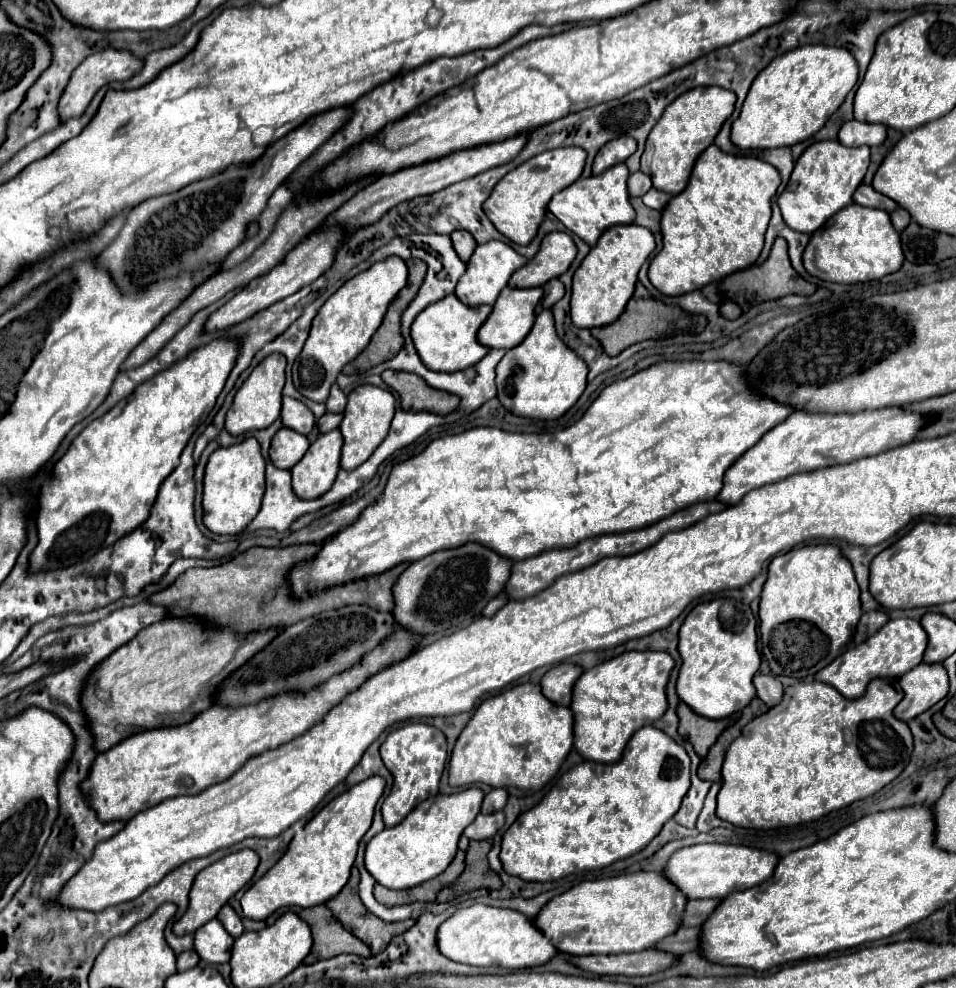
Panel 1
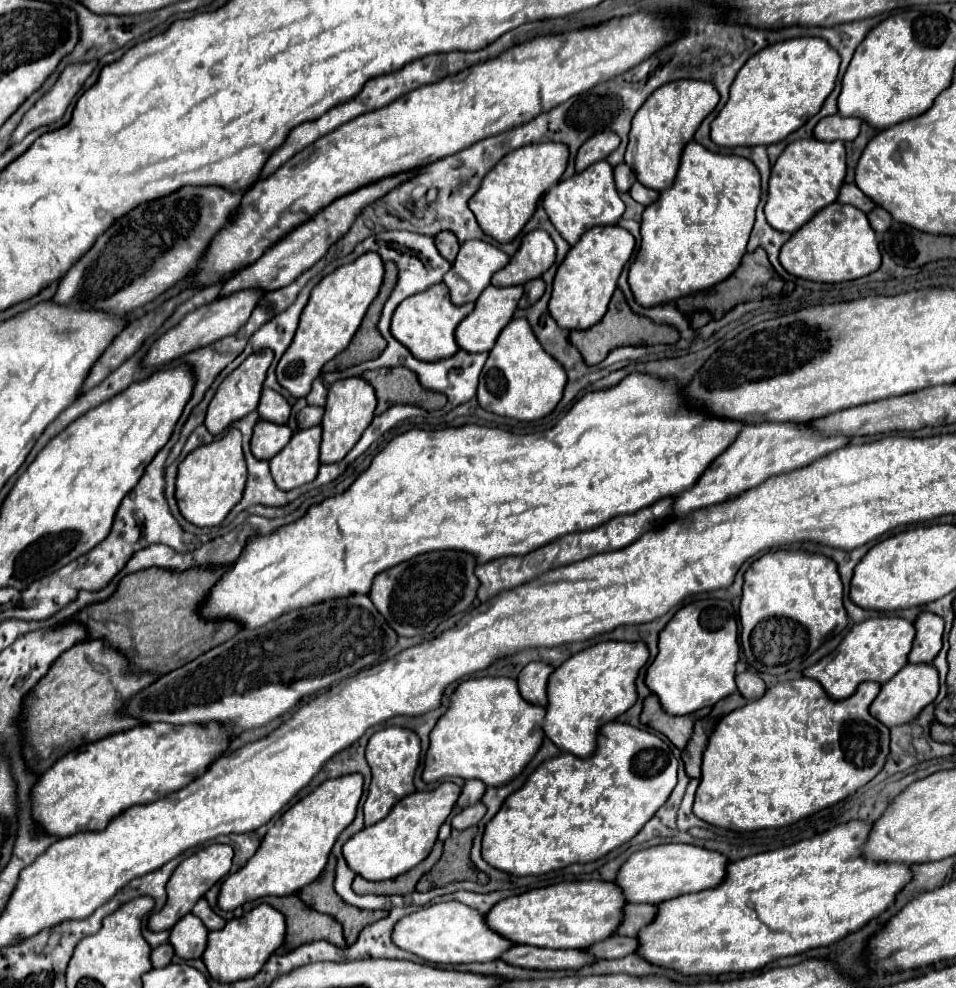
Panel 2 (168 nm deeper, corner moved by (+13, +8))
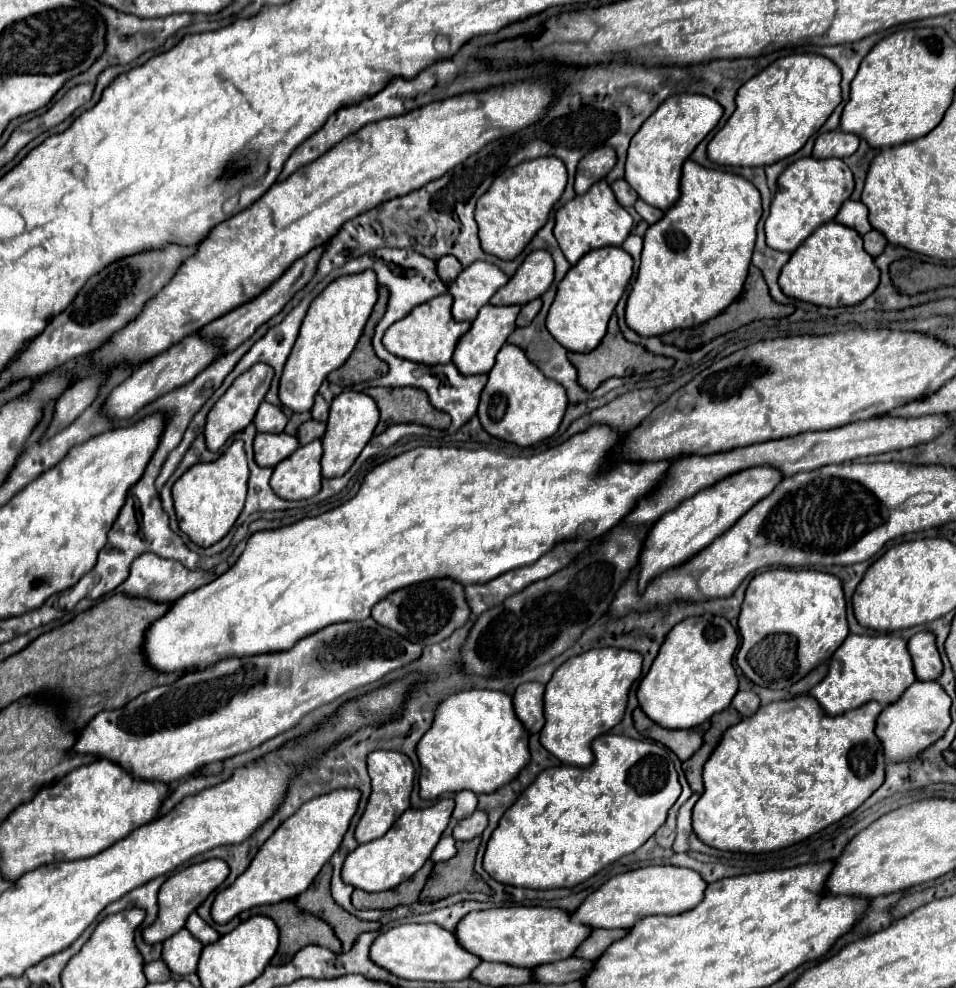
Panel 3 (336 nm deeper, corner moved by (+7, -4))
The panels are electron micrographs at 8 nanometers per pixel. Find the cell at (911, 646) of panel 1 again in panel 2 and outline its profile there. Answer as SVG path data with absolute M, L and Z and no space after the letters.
M874 617L862 623L854 623L840 645L820 659L816 665L804 671L806 677L818 681L830 699L846 699L850 697L862 681L876 681L884 685L888 679L894 677L906 663L908 653L912 649L914 639L914 625L902 617Z

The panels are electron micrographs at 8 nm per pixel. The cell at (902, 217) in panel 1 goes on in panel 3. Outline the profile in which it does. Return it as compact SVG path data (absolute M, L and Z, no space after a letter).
M876 229L868 231L868 235L864 235L862 239L864 239L864 249L866 249L872 257L878 257L878 255L884 251L884 247L888 245L886 237L884 237L880 231L876 231Z

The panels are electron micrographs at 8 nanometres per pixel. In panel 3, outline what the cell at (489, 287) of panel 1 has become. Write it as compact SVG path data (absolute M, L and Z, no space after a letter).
M476 261L462 269L448 293L454 297L452 315L456 321L474 321L490 297L508 283L506 273L488 261Z

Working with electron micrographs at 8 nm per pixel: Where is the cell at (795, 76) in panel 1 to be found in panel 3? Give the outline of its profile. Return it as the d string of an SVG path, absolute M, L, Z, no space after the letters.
M816 53L780 57L738 89L736 111L708 143L708 157L718 165L776 163L802 149L840 101L840 69L830 59Z

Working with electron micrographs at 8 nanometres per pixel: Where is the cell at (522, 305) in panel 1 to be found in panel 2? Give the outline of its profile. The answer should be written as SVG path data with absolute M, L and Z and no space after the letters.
M488 285L482 295L478 297L476 301L476 307L474 311L456 327L456 343L460 349L468 351L468 353L486 353L494 347L500 331L508 325L508 321L512 319L514 311L516 311L516 305L522 297L522 287L494 287L494 285Z

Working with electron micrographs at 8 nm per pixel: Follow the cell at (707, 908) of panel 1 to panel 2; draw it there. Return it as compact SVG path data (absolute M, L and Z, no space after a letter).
M630 905L624 907L624 921L620 921L620 927L616 929L614 935L624 935L624 937L634 937L644 925L648 925L656 915L656 905Z

